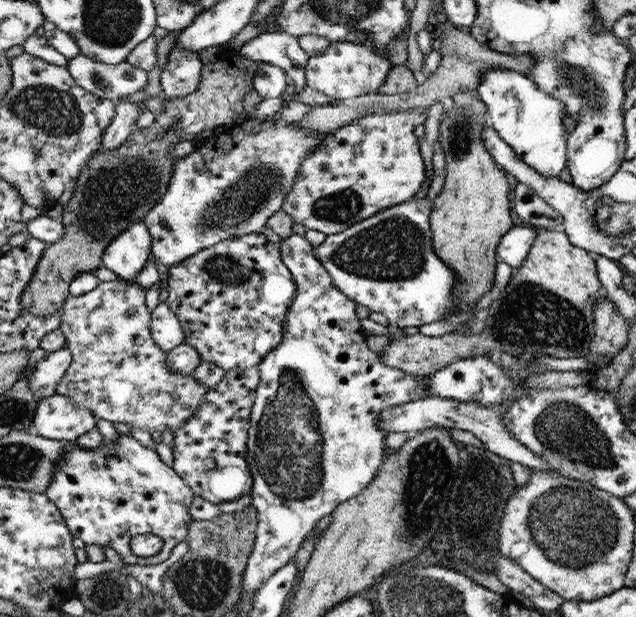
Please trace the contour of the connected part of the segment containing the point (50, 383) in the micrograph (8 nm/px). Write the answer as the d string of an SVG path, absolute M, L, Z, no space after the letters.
M64 347L55 352L47 352L46 357L33 367L29 388L37 399L56 394L57 383L71 364L71 351Z

